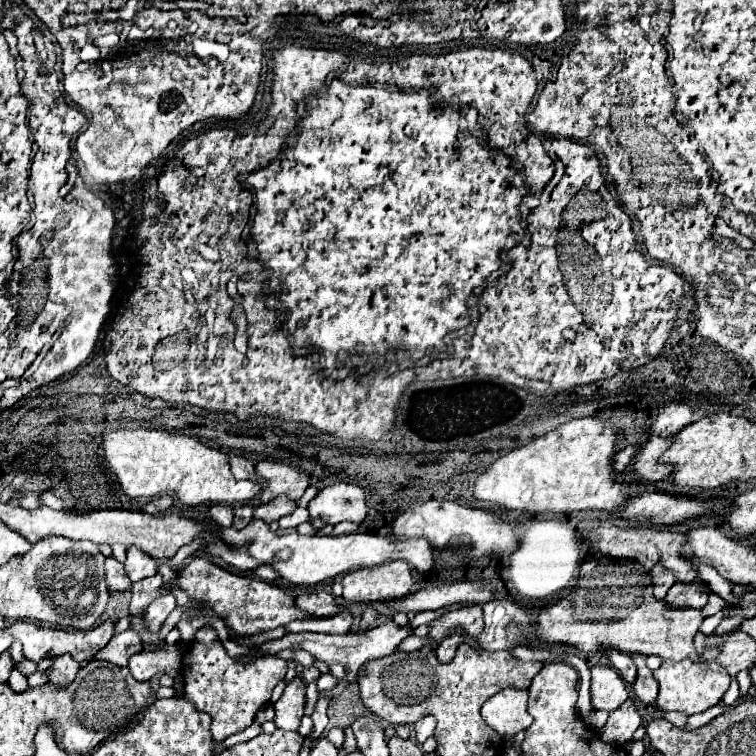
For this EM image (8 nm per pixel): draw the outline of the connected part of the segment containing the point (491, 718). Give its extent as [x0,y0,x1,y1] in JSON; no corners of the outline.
[482,688,533,738]

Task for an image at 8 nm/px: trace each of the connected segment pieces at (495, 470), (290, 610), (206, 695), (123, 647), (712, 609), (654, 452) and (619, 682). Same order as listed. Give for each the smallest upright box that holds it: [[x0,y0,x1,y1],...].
[[474,418,634,512],[178,558,318,636],[182,626,286,742],[94,630,142,666],[702,594,722,618],[632,438,672,484],[590,666,628,712]]

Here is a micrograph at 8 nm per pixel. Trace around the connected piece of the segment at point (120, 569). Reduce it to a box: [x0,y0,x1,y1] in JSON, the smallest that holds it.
[106,556,132,592]

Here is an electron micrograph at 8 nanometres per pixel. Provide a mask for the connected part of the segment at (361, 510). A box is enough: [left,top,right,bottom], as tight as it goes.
[308,484,366,524]

